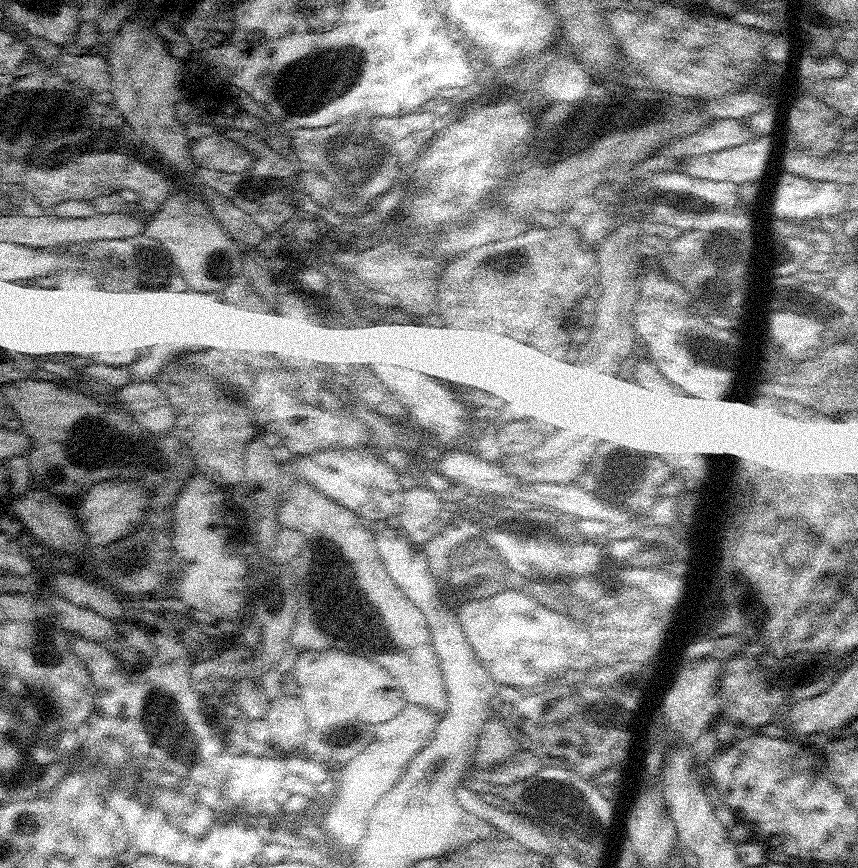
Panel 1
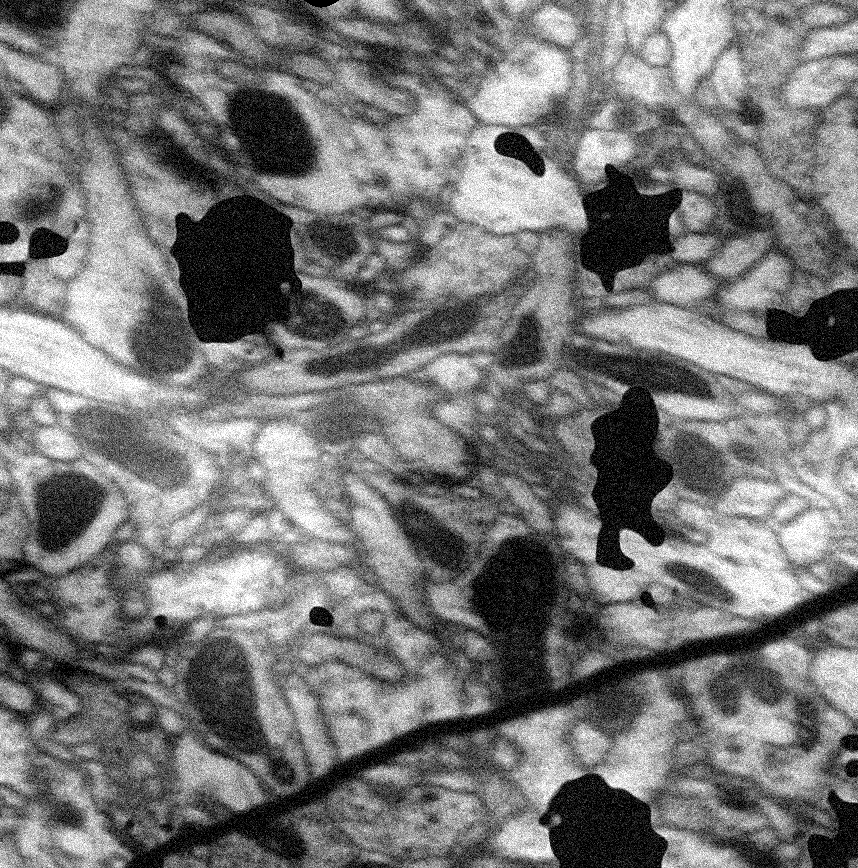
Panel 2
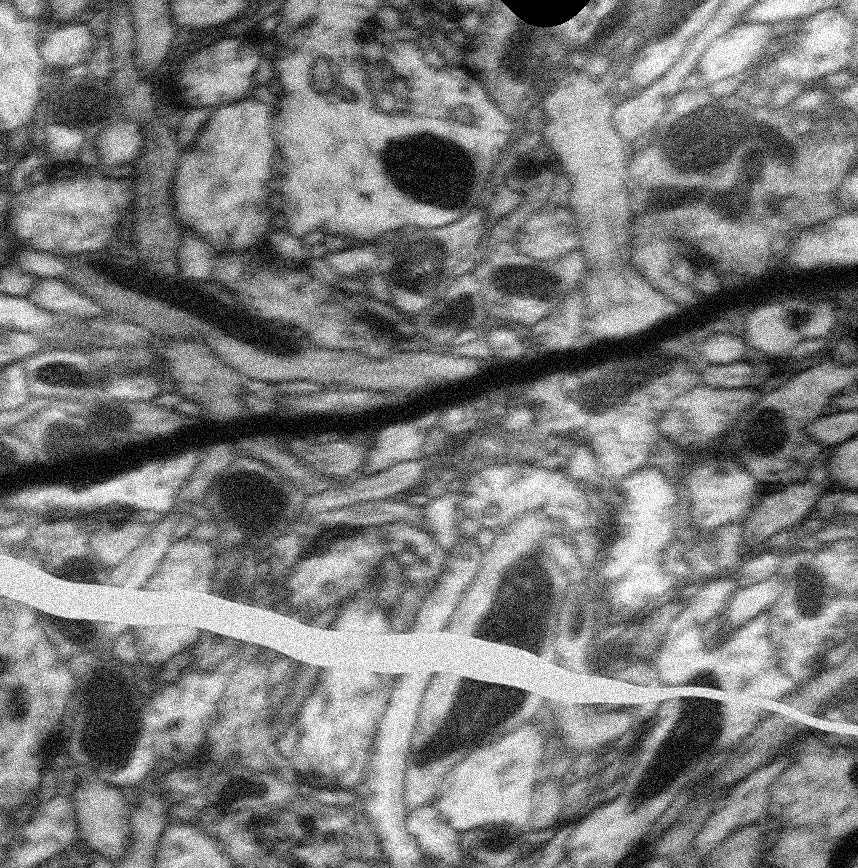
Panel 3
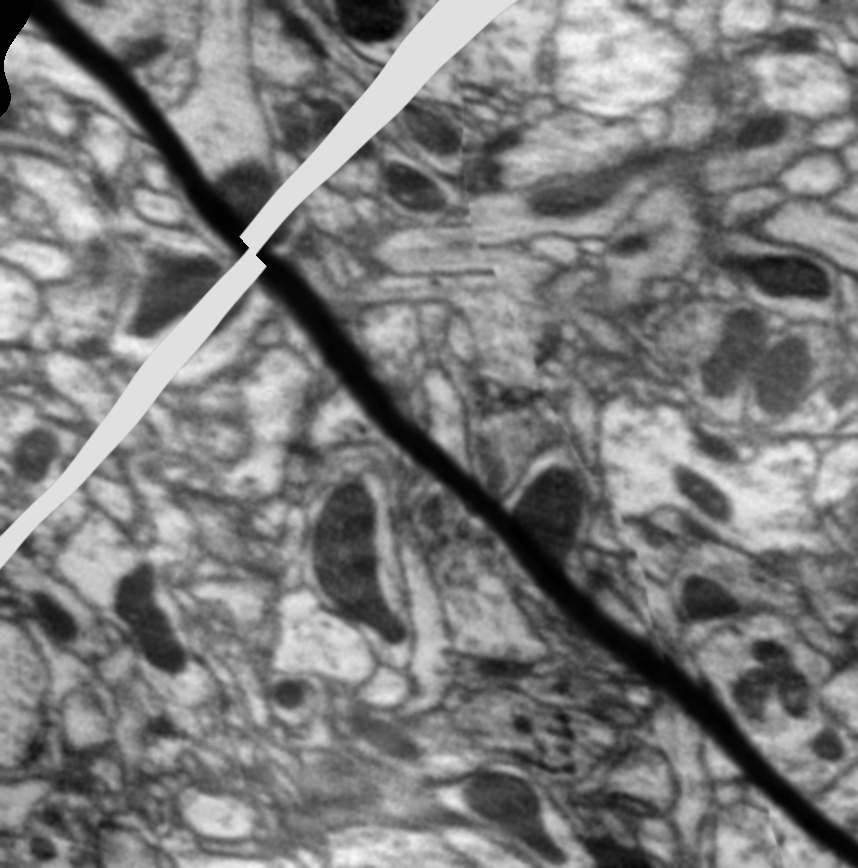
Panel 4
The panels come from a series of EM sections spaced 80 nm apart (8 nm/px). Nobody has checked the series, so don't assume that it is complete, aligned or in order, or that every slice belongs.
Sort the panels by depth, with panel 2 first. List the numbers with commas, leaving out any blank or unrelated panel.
2, 4, 3, 1

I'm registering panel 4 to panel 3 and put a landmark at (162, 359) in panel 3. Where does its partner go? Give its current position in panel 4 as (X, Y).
(697, 234)

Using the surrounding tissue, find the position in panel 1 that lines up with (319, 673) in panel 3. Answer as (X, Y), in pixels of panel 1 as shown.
(542, 600)

